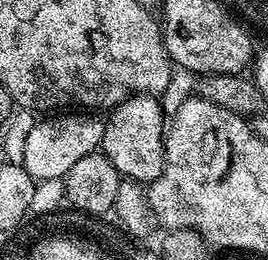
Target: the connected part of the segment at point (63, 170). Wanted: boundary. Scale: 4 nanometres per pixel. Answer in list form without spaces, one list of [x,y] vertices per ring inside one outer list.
[[[68,111],[63,115],[48,115],[37,120],[36,125],[26,137],[24,144],[24,170],[37,182],[64,178],[78,163],[78,159],[97,152],[104,139],[105,122],[96,115],[89,115],[84,111]]]

